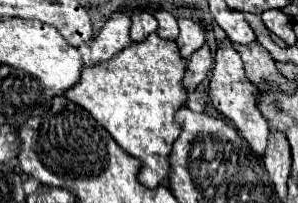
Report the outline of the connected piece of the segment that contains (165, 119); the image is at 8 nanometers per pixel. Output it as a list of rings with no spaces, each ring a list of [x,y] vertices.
[[[151,33],[141,43],[131,43],[107,61],[85,65],[81,69],[81,79],[63,95],[89,111],[89,115],[109,131],[123,151],[141,161],[137,177],[143,185],[157,187],[167,179],[167,155],[181,129],[173,121],[173,115],[187,101],[187,93],[181,87],[183,71],[185,63],[177,53],[175,41]]]

